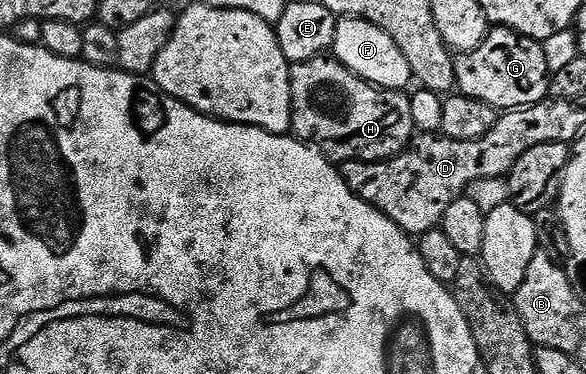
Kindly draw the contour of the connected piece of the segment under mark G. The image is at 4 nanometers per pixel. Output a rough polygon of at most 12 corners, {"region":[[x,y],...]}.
{"region":[[493,26],[453,58],[456,89],[498,112],[546,101],[547,56]]}

